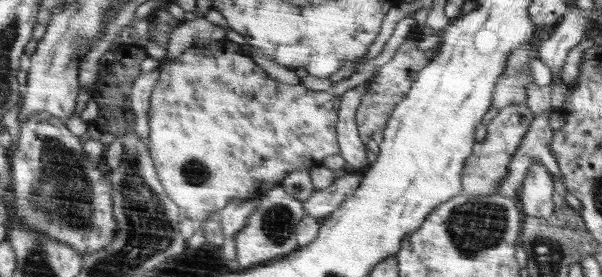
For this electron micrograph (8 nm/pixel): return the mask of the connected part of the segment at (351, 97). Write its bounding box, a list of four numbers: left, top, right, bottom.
[336,82,370,172]

